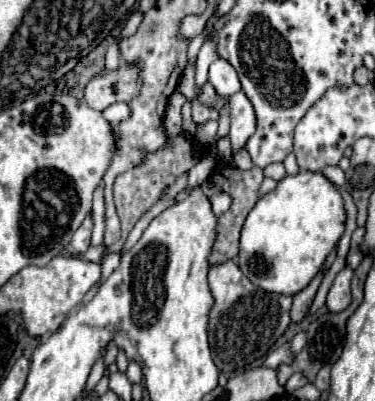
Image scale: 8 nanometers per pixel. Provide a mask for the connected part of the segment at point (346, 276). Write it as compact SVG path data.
M343 268L335 280L333 286L327 294L327 308L329 312L343 312L349 302L351 302L351 278L353 278L353 270L351 268Z

